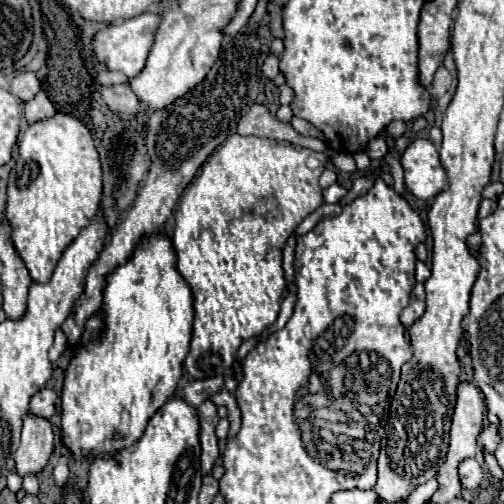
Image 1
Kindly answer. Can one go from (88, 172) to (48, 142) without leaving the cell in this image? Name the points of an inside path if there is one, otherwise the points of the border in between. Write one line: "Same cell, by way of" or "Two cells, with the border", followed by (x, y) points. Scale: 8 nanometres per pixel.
Same cell, by way of (70, 156)

